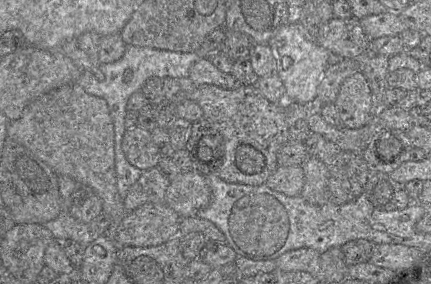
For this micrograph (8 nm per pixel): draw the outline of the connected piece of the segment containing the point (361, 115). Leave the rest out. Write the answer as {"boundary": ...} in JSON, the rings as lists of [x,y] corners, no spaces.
{"boundary":[[[362,71],[342,82],[334,103],[346,128],[362,127],[376,116],[371,89]]]}

